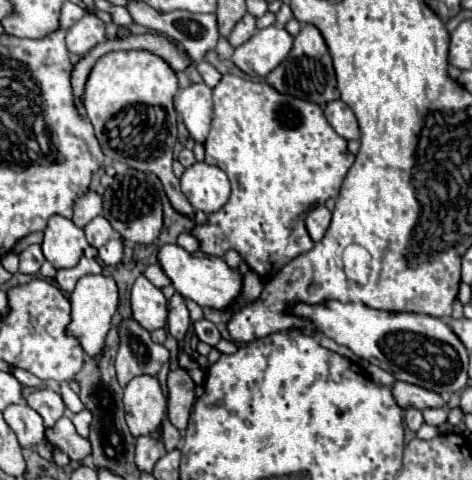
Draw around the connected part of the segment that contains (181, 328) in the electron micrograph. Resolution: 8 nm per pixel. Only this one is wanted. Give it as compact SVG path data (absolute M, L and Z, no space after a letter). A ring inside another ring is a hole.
M175 293L167 303L167 327L169 327L169 333L177 341L181 341L185 337L189 325L191 325L191 319L189 319L189 309L185 305L185 299L179 293Z

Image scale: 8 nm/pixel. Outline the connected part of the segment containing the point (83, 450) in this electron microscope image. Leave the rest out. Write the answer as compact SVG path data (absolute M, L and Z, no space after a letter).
M61 417L53 427L45 429L45 439L51 449L63 451L71 461L83 461L91 451L89 441L75 433L75 427L69 417Z

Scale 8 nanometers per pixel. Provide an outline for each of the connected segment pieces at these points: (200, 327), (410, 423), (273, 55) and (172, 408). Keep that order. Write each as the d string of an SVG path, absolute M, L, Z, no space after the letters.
M207 319L195 321L195 323L193 323L193 329L195 329L195 335L199 337L199 341L203 341L203 343L207 343L207 345L211 345L211 347L217 345L217 341L221 339L217 327L215 327L211 321L207 321Z
M407 409L405 411L405 423L407 423L407 427L411 429L411 431L417 431L421 425L423 425L423 415L421 415L421 411L419 409Z
M271 25L257 31L233 53L233 63L249 77L265 79L291 51L293 37L285 27Z
M177 369L177 371L171 371L169 373L169 379L167 379L169 421L179 431L183 431L187 427L189 413L191 413L191 407L195 403L193 387L195 387L195 383L191 381L191 377L187 375L185 369Z

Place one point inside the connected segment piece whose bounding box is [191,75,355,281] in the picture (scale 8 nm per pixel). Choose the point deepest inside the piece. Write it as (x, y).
(282, 157)

